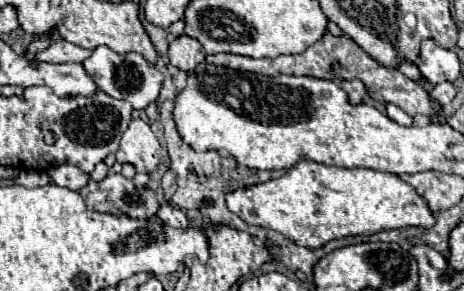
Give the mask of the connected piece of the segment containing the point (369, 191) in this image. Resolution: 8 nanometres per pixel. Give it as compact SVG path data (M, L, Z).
M311 160L297 162L281 178L275 178L275 180L269 180L265 184L257 184L245 190L229 192L225 198L227 198L229 210L235 212L247 224L273 228L281 232L283 236L291 238L293 242L297 242L299 246L307 246L307 248L321 248L323 244L331 240L347 238L347 236L361 236L361 234L373 236L383 230L397 230L397 228L409 228L409 226L431 228L437 222L427 200L411 184L403 182L397 174L381 172L373 168L347 170L347 168L317 164Z

